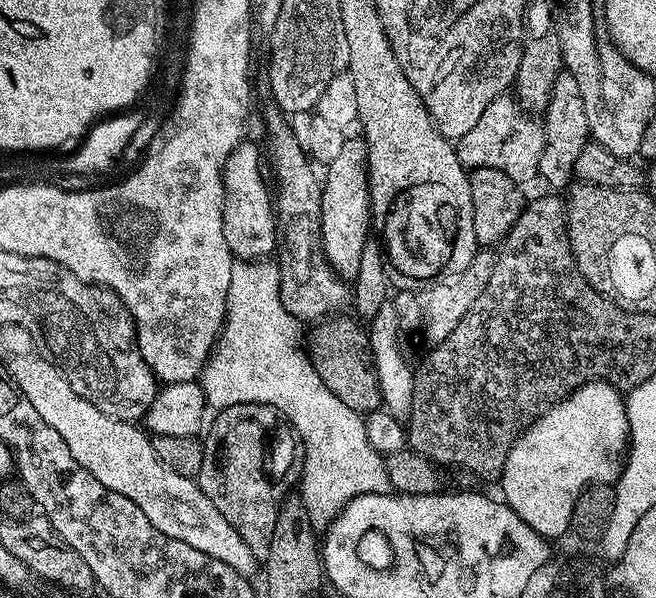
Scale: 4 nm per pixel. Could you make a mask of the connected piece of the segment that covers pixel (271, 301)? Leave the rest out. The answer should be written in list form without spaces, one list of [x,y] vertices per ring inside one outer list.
[[[236,262],[230,270],[230,290],[224,315],[224,329],[220,339],[198,380],[204,389],[207,407],[212,410],[229,408],[235,404],[269,404],[292,425],[302,445],[302,468],[304,481],[298,495],[304,499],[306,514],[310,514],[312,526],[317,530],[327,529],[330,521],[356,496],[371,492],[388,492],[390,485],[386,466],[379,452],[375,452],[366,438],[365,417],[350,410],[318,378],[318,370],[310,362],[306,351],[306,332],[302,321],[280,301],[280,274],[268,262]]]

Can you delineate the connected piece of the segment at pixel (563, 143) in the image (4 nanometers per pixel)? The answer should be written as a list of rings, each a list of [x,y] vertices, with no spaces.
[[[562,70],[548,95],[548,105],[542,113],[544,125],[544,157],[540,160],[539,179],[549,184],[549,189],[567,189],[573,183],[578,154],[590,143],[586,110],[582,106],[582,89],[567,70]]]

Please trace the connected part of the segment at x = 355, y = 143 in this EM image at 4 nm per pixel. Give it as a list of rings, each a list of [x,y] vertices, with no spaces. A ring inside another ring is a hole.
[[[345,139],[342,150],[322,172],[322,250],[341,281],[355,281],[362,266],[362,250],[370,243],[368,223],[374,220],[372,199],[368,193],[368,146],[363,139]]]

